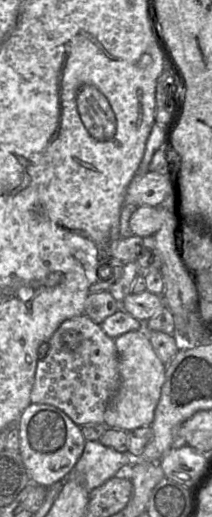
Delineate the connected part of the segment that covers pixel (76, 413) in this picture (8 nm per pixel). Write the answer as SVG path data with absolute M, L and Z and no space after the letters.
M85 314L65 320L49 339L47 354L37 362L31 403L49 404L61 409L79 425L104 424L104 412L108 402L119 386L118 359L114 339L110 338L100 324Z

